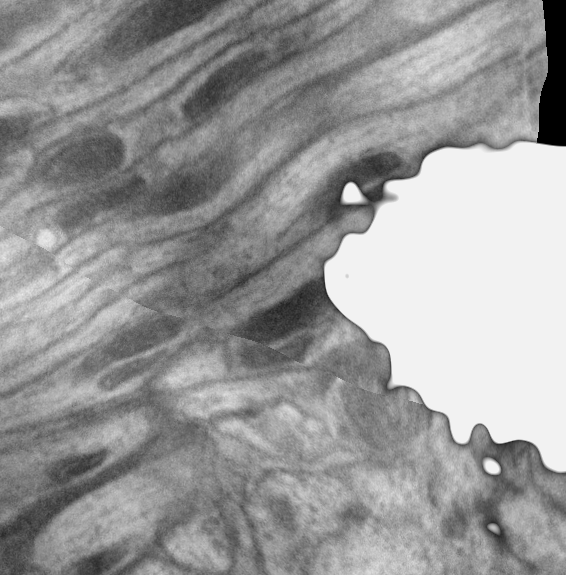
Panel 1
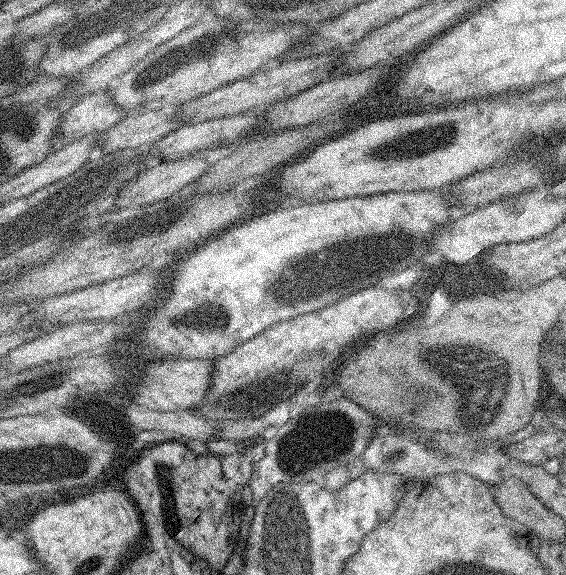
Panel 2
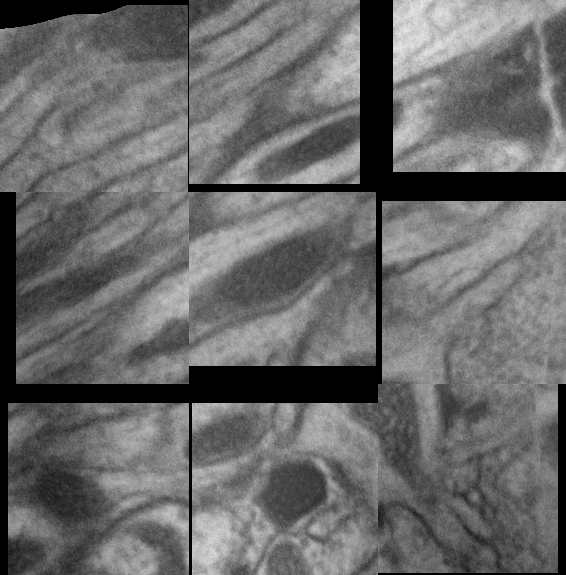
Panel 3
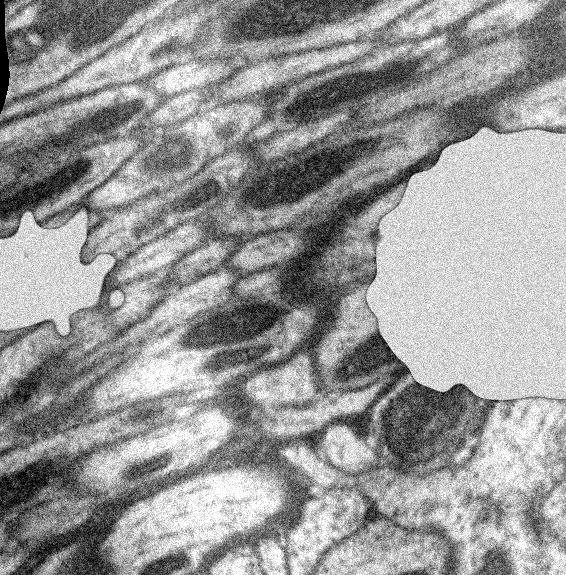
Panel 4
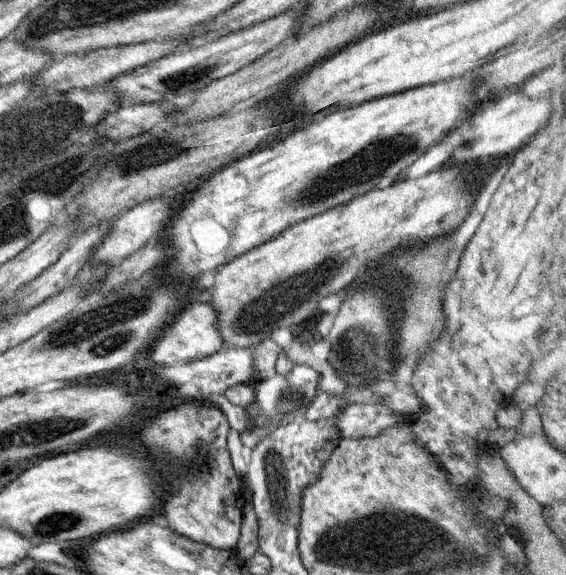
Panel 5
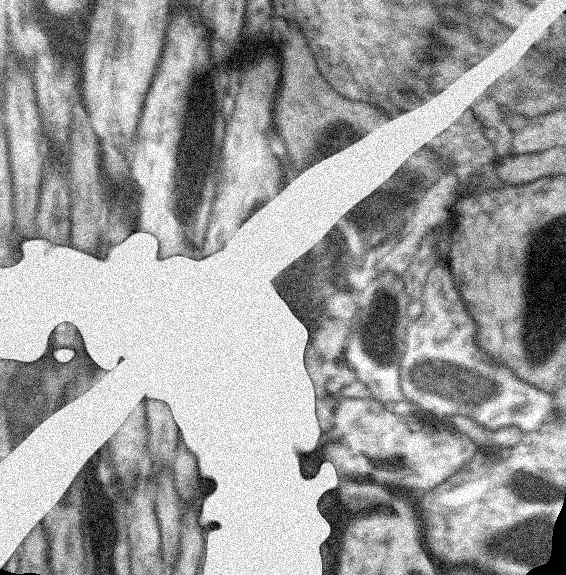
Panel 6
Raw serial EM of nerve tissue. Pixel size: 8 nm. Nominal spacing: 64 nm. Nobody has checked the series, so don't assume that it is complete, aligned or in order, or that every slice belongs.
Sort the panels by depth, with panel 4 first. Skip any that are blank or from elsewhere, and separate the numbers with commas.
4, 1, 5, 6, 2, 3

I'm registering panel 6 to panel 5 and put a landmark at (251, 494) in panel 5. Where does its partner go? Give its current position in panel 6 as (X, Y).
(441, 413)

